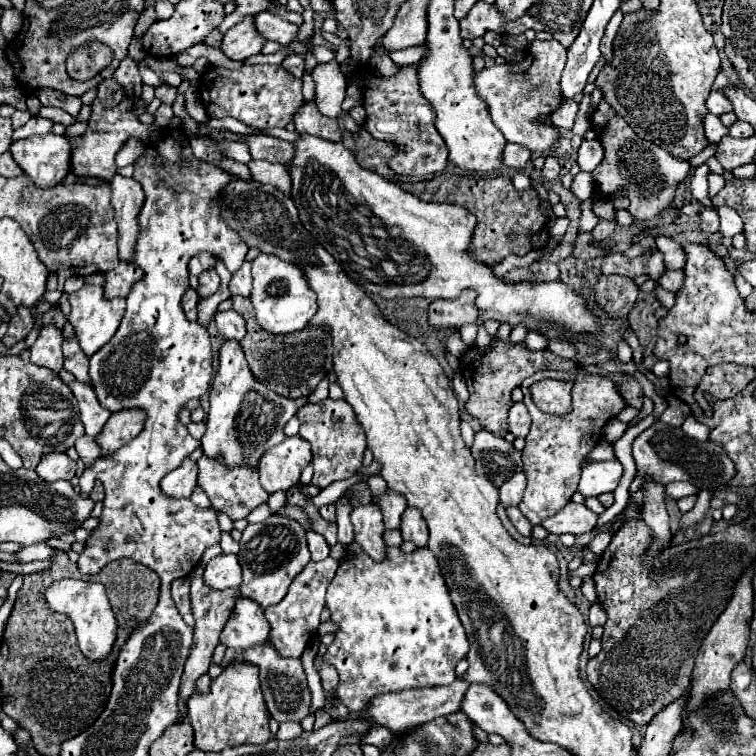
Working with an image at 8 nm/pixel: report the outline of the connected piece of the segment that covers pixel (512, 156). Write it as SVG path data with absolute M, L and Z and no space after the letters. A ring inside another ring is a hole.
M507 144L503 150L503 162L509 168L515 170L523 170L527 166L527 162L531 160L531 152L527 148L521 148L517 144Z

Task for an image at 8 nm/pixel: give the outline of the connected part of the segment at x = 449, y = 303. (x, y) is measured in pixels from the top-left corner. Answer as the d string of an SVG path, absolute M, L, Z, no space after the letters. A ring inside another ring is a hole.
M463 292L457 300L435 300L429 306L429 326L433 330L459 330L463 324L477 322L475 292Z

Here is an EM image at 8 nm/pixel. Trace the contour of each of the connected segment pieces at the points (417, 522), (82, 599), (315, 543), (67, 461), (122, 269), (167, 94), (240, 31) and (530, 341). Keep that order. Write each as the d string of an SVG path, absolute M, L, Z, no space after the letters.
M407 508L401 516L403 542L413 542L417 548L427 546L427 524L417 508Z
M61 578L45 590L45 600L47 600L51 610L69 616L69 620L75 626L79 648L89 660L101 660L109 654L109 650L115 642L115 636L117 636L117 620L111 612L109 600L105 598L103 584L83 582L83 580L73 580L73 578Z
M307 530L307 546L311 552L311 560L325 560L329 556L329 546L325 538L315 534L313 530Z
M49 452L41 458L41 464L37 464L35 472L45 482L57 482L57 480L71 480L75 476L75 460L71 460L65 452Z
M119 262L117 268L105 272L103 276L105 276L105 284L103 284L105 298L117 298L117 296L125 298L129 294L129 288L133 286L133 282L143 278L143 270L135 264Z
M161 84L161 86L155 88L155 96L157 96L161 102L173 104L173 102L175 102L175 96L177 96L177 88L175 88L175 86L169 86L169 84Z
M247 16L243 22L239 22L227 30L227 34L223 36L223 42L221 42L221 52L231 60L243 62L249 56L259 54L263 44L265 44L265 40L257 34L253 16Z
M529 332L527 338L525 338L525 346L527 346L529 350L545 350L545 348L549 346L549 342L547 342L545 336L541 336L541 334L537 334L537 332Z

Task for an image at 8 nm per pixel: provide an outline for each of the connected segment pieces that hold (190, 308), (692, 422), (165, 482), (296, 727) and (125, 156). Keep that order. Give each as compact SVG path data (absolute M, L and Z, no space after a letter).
M187 288L185 296L183 296L183 310L185 310L187 320L191 320L191 322L197 320L197 310L195 310L197 302L199 302L199 294L193 288Z
M693 415L688 416L683 423L682 430L685 434L699 442L704 442L709 439L709 428L695 420Z
M189 458L183 460L183 464L175 470L171 470L163 480L161 480L161 490L169 498L191 498L193 490L197 486L197 464Z
M285 722L285 724L279 726L275 738L279 738L279 740L291 740L291 738L301 736L301 730L303 730L303 728L301 728L299 722Z
M131 138L129 144L125 144L125 146L121 148L121 152L117 154L115 164L117 164L119 168L129 166L129 164L135 164L135 162L143 156L143 152L145 152L145 144L143 144L141 140L137 140L137 138Z

